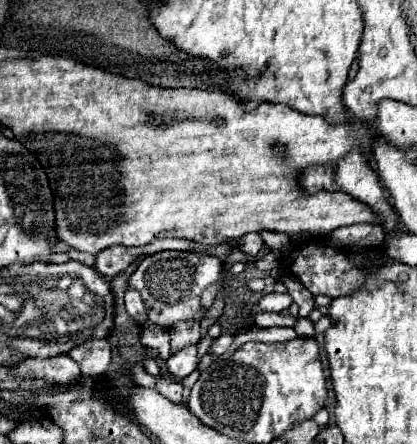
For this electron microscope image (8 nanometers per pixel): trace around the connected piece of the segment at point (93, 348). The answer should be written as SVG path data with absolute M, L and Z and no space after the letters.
M94 339L94 341L82 343L80 347L70 349L68 357L80 365L82 375L100 375L108 369L112 351L106 339Z

